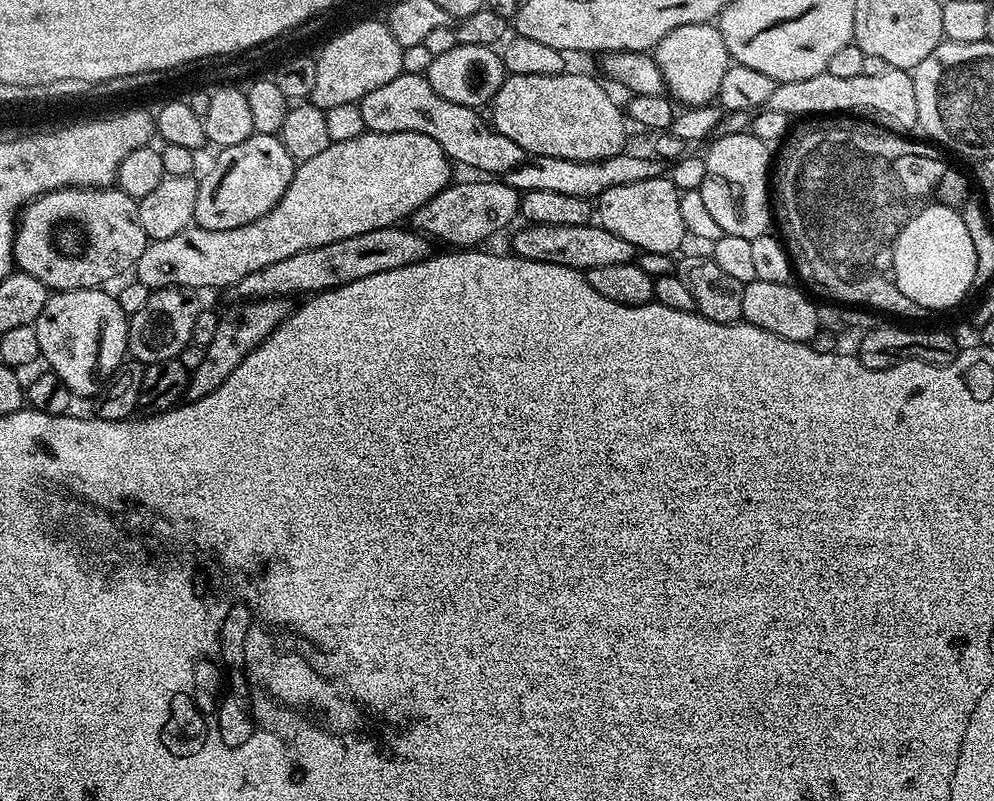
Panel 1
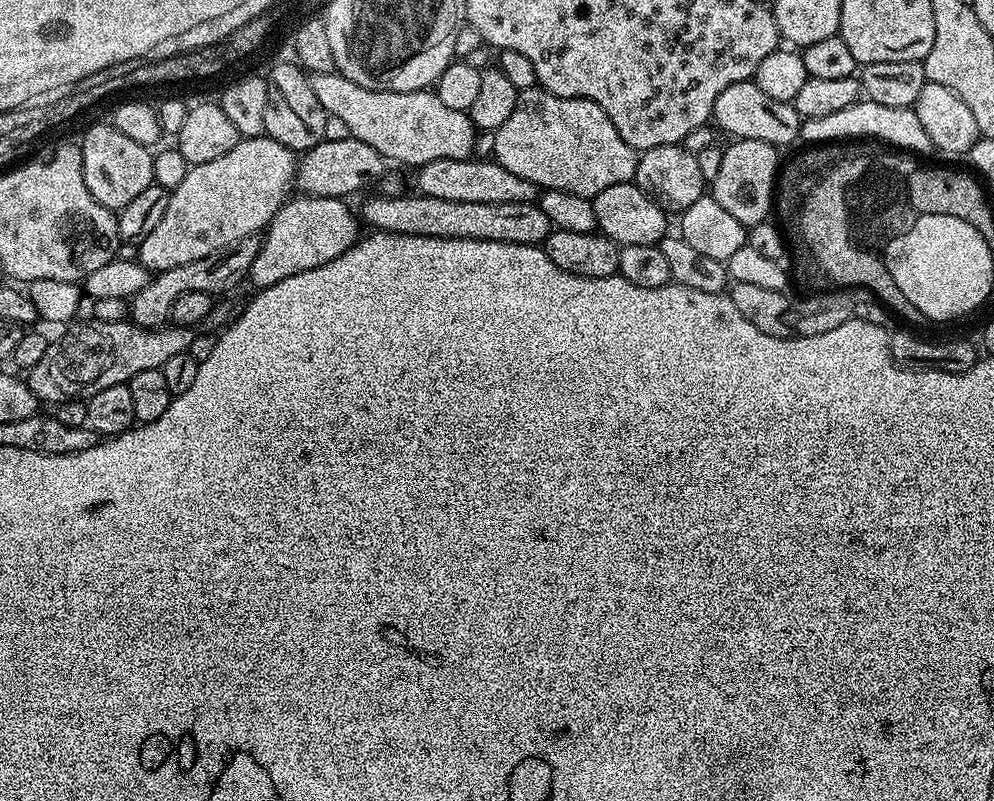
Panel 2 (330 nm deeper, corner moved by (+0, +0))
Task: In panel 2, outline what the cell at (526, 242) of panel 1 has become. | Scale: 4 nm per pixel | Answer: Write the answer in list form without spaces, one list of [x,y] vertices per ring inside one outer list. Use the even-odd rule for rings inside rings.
[[[424,194],[376,196],[360,209],[365,225],[375,231],[400,233],[403,236],[446,237],[451,240],[493,240],[503,244],[543,245],[552,231],[550,218],[542,214],[539,203],[487,204],[486,202],[454,202]]]

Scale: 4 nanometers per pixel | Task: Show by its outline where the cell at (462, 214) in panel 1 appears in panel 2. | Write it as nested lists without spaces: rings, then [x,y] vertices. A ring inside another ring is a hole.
[[[297,195],[289,199],[274,214],[263,233],[258,250],[258,258],[248,271],[248,280],[256,283],[257,289],[269,288],[282,278],[294,278],[294,274],[302,274],[306,270],[314,270],[318,266],[326,266],[326,262],[334,262],[338,254],[346,254],[361,239],[361,221],[357,213],[347,208],[345,201],[339,196]]]

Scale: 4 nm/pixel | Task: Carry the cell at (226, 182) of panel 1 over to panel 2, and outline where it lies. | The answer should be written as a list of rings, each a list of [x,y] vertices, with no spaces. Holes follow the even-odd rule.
[[[324,140],[318,146],[314,146],[310,151],[303,153],[298,164],[298,188],[301,193],[310,196],[339,196],[348,198],[351,192],[356,192],[359,188],[364,188],[367,184],[375,185],[380,177],[385,175],[386,161],[374,146],[366,146],[366,142],[361,140],[328,141]]]

